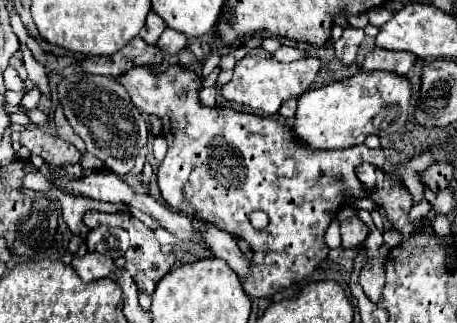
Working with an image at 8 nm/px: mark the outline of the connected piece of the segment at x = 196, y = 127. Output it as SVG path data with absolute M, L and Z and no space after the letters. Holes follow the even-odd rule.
M171 65L161 73L151 67L131 67L131 71L119 75L117 81L123 83L131 103L135 103L139 111L157 115L163 121L163 137L169 143L169 151L157 169L157 181L171 211L207 221L251 245L251 273L243 279L243 289L251 297L271 297L291 283L309 277L329 253L323 233L331 223L331 211L343 205L345 195L367 197L363 195L355 169L361 163L373 163L377 167L383 167L385 163L381 149L369 149L363 145L351 147L351 151L311 151L307 145L299 143L289 125L273 117L239 113L231 107L205 107L199 101L199 91L203 89L201 77L183 65ZM253 211L265 211L269 215L265 231L255 231L249 223Z

